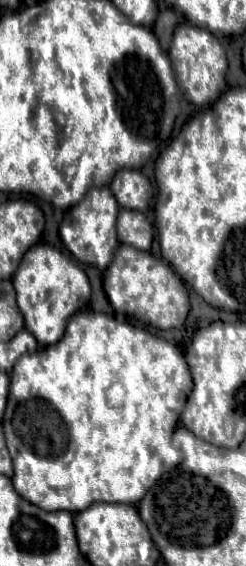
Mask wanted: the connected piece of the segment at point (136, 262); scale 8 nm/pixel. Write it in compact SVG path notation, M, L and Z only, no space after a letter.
M121 245L115 253L115 259L105 269L103 287L109 297L115 313L137 317L141 323L155 329L173 329L181 327L189 315L189 293L183 279L171 269L163 259L147 251L133 249L131 245Z

